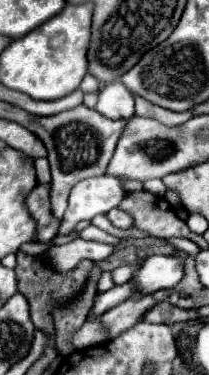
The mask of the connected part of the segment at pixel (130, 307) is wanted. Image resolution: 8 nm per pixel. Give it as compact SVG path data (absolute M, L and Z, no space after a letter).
M148 295L148 297L140 297L140 299L130 299L130 301L124 301L120 303L118 307L106 311L102 317L90 317L92 321L102 321L110 333L110 339L116 337L122 329L128 329L132 327L134 323L142 321L144 315L156 305L158 301Z

